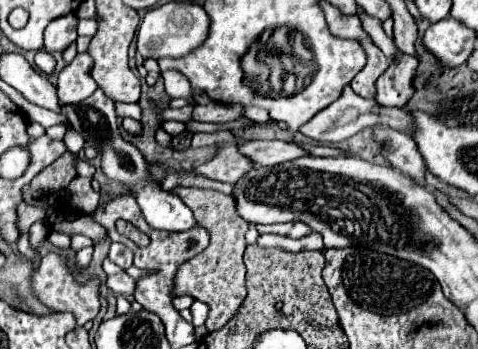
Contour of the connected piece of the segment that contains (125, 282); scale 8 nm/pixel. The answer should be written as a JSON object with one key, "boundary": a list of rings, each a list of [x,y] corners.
{"boundary":[[[127,273],[111,275],[111,277],[107,277],[107,287],[117,295],[133,295],[135,293],[135,279],[131,279]]]}

